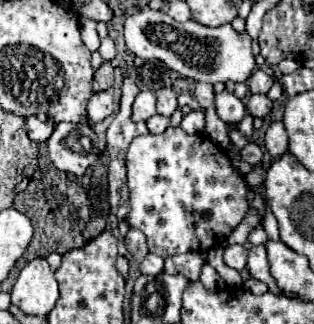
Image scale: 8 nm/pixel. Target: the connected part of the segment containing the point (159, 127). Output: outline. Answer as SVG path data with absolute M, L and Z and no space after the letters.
M154 115L146 121L146 127L148 127L148 133L152 135L158 135L158 133L164 133L166 127L168 127L168 117L160 117L160 115Z

